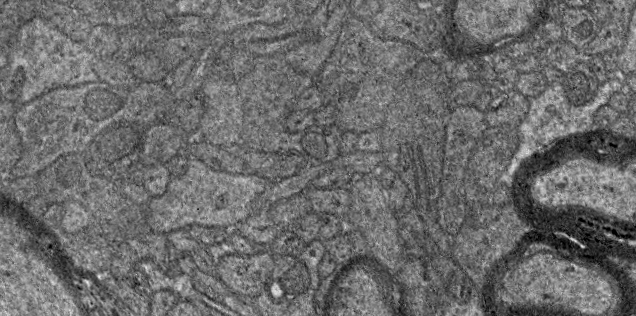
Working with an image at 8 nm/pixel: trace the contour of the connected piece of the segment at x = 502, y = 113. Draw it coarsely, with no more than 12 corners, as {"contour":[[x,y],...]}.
{"contour":[[500,93],[485,111],[489,127],[519,125],[530,99]]}

